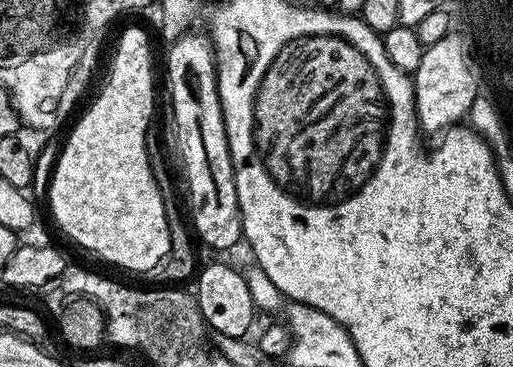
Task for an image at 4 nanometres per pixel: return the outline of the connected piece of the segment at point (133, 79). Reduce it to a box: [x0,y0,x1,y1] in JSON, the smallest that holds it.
[50,25,170,274]

